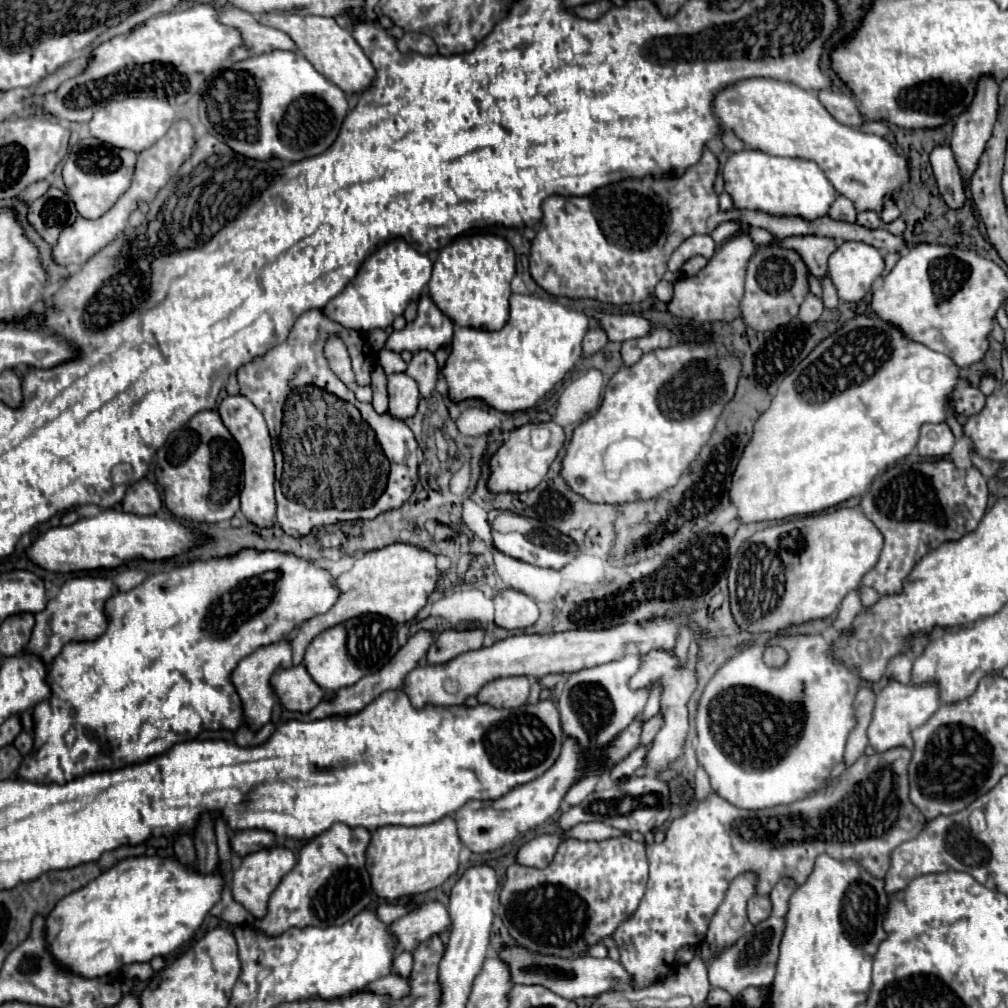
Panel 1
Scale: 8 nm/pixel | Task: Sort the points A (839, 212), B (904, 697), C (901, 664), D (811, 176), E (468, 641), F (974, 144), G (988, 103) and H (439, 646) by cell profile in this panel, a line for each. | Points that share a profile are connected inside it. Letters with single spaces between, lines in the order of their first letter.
A
B
C
D
E H
F G

